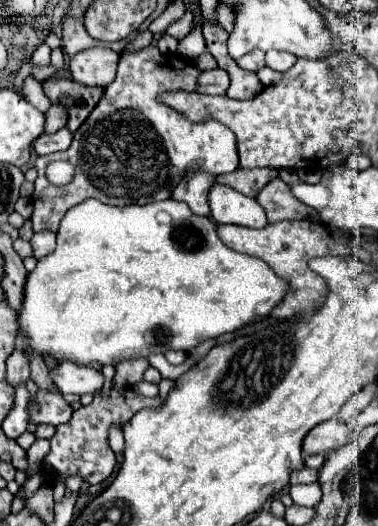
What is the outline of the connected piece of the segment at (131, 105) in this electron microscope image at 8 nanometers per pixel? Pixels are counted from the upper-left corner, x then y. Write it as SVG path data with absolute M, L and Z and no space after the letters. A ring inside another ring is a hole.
M155 46L141 52L123 52L115 80L105 88L91 116L73 134L71 148L35 160L39 178L33 194L33 232L57 232L65 212L87 198L97 198L109 206L149 204L169 198L189 170L203 170L211 176L237 170L239 154L235 136L229 128L215 120L191 124L177 110L157 102L157 94L163 90L195 92L199 74L199 68L175 56L163 60L163 54ZM53 160L67 160L77 168L71 184L61 188L49 184L45 166Z

